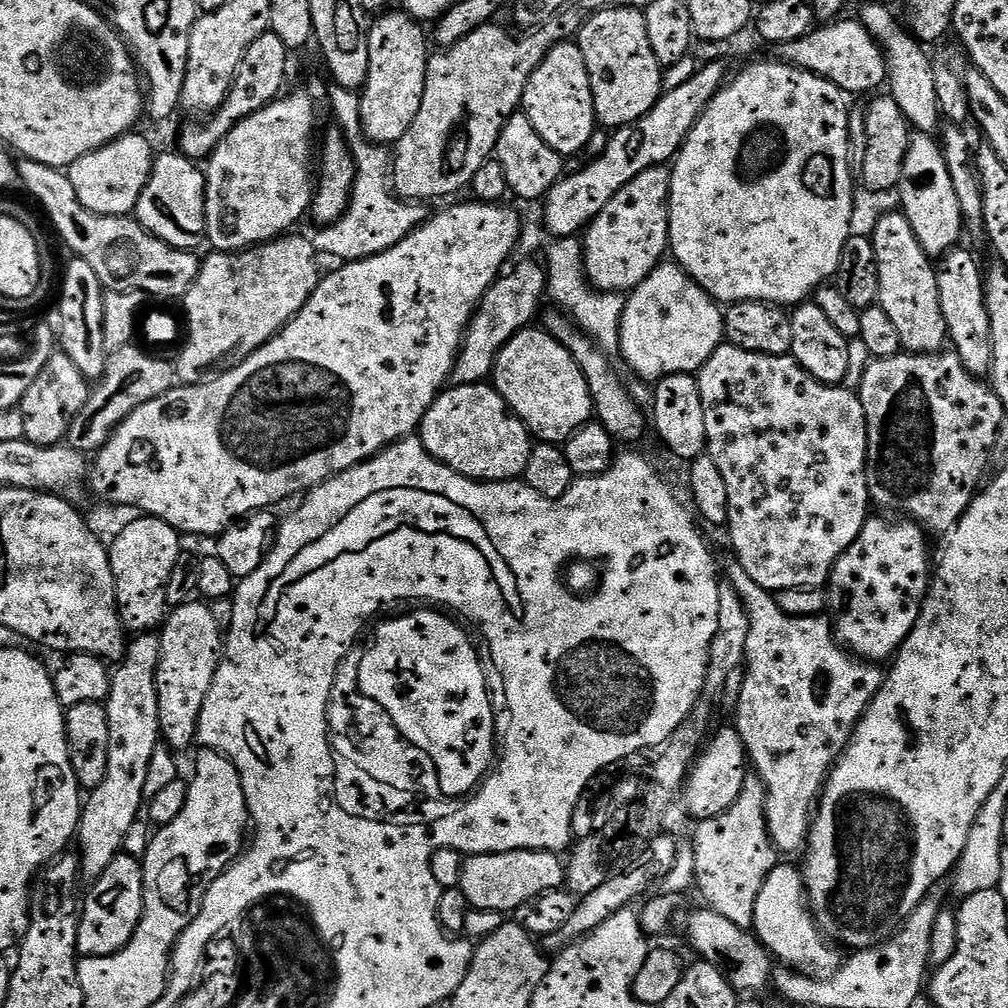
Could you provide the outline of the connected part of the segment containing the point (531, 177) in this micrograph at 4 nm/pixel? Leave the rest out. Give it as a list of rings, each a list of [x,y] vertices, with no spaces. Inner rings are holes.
[[[517,110],[502,126],[502,134],[498,134],[498,142],[494,159],[502,166],[506,174],[508,191],[514,197],[521,196],[524,200],[543,201],[549,190],[565,175],[565,157],[559,156],[540,135],[534,126],[530,126],[530,118],[524,116],[523,111]]]

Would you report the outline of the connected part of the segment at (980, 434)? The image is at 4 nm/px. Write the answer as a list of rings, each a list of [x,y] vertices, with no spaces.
[[[941,350],[904,352],[885,360],[873,359],[858,381],[858,395],[866,414],[866,482],[871,503],[875,507],[877,504],[881,513],[899,514],[919,522],[929,533],[951,533],[971,506],[985,479],[988,459],[998,448],[1006,410],[996,389],[981,377],[972,376],[954,350]]]

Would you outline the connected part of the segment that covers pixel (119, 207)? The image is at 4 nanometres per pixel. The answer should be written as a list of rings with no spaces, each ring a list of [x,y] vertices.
[[[125,134],[111,140],[105,148],[78,158],[78,162],[74,162],[66,170],[66,175],[74,186],[74,194],[78,194],[78,202],[82,202],[82,206],[107,210],[114,216],[122,216],[135,209],[152,172],[154,159],[151,142],[144,136],[136,135]]]

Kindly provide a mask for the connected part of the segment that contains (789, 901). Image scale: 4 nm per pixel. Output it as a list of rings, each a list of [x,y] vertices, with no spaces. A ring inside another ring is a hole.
[[[780,862],[774,870],[770,870],[758,894],[758,902],[754,902],[752,928],[756,939],[777,961],[797,972],[808,976],[826,977],[838,971],[841,966],[841,949],[816,925],[816,917],[808,907],[804,877],[797,865],[795,868],[792,864]]]

